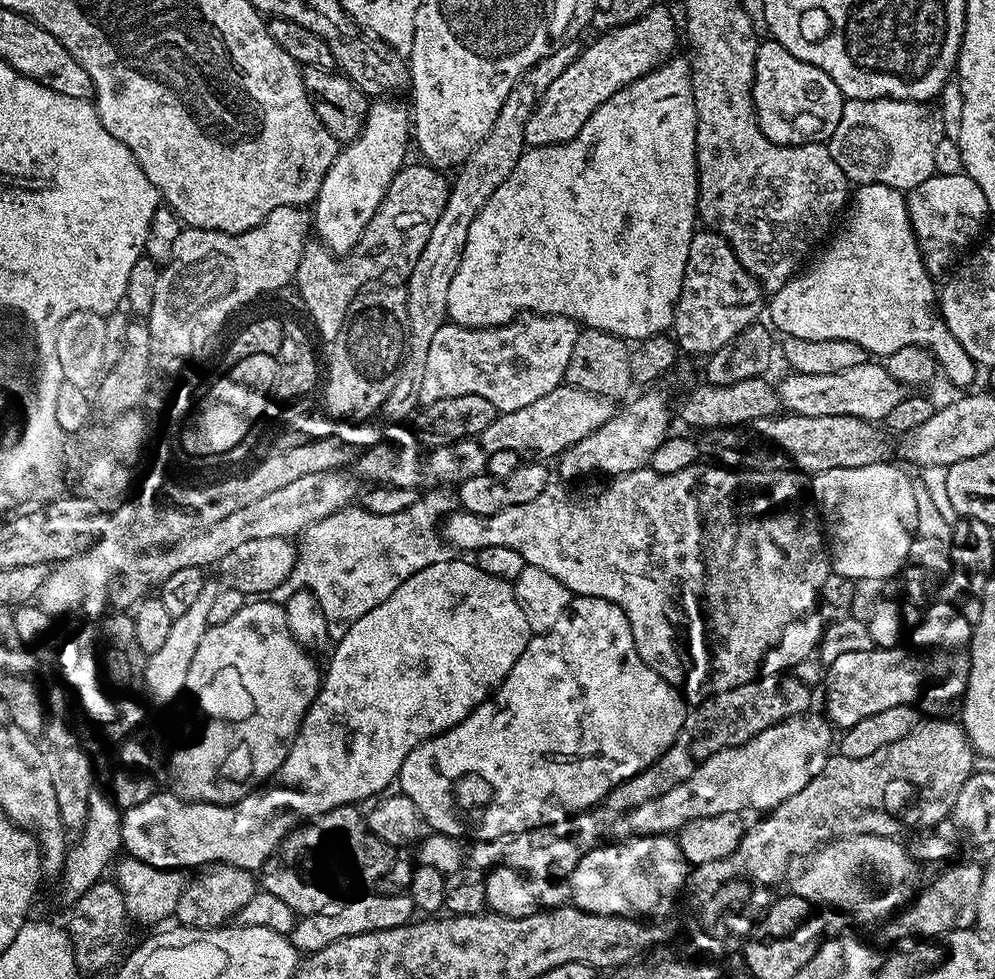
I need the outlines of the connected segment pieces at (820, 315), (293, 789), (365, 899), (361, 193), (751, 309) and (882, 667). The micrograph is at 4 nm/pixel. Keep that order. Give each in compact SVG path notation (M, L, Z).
M885 184L859 185L859 187L855 189L854 195L851 197L850 207L846 212L846 217L847 216L848 221L845 222L844 229L842 229L832 241L830 241L831 239L827 241L827 244L829 243L828 249L826 249L812 265L809 263L803 271L799 274L793 275L783 286L781 286L781 288L776 292L771 293L770 299L766 304L766 316L768 312L769 318L767 317L767 319L770 321L771 327L776 330L781 328L781 333L783 333L784 336L793 336L794 338L814 338L815 340L834 338L835 340L841 340L842 342L858 342L858 346L865 348L869 357L872 358L887 358L890 354L894 354L894 350L902 350L904 346L914 346L915 344L927 346L932 355L936 357L936 362L942 376L945 376L954 387L960 388L956 390L967 389L969 387L967 384L976 376L978 365L976 361L970 358L970 354L966 354L966 350L962 350L958 338L954 338L954 334L950 334L950 330L945 326L938 311L938 284L932 275L926 270L926 266L924 265L924 259L920 253L920 247L916 241L916 235L914 234L912 223L908 217L908 201L905 193L901 191L901 189L891 188Z
M459 558L443 560L434 566L426 566L426 570L418 570L418 574L406 578L402 586L398 586L398 590L394 590L394 594L386 598L386 602L374 606L370 614L362 614L358 622L349 624L343 629L341 636L344 637L337 642L336 649L334 649L335 644L331 649L332 657L328 660L328 668L326 664L320 690L316 693L316 699L309 706L307 714L304 715L304 721L300 723L298 734L292 739L292 745L288 748L286 758L279 772L276 773L274 782L244 796L236 804L198 804L185 802L175 794L169 794L169 796L157 794L150 798L150 802L142 802L142 806L125 808L120 818L120 842L123 851L133 856L135 860L141 860L155 868L169 870L189 870L188 868L199 870L210 864L229 864L249 870L260 870L275 857L289 832L305 818L315 818L335 808L356 806L361 802L367 802L372 797L379 797L386 790L386 786L399 777L402 762L406 762L406 754L410 754L410 750L414 750L422 742L450 730L455 724L465 720L480 703L487 700L504 683L506 674L514 670L514 662L522 658L522 650L526 650L528 641L534 635L530 623L526 620L523 606L516 597L513 585L502 578L494 578L494 574L486 574L486 570L482 570L471 559L460 559L464 560L459 560Z
M368 890L349 899L347 903L335 910L325 910L309 916L300 916L292 928L290 939L297 952L311 954L318 950L326 950L326 946L330 946L347 936L377 932L378 930L394 930L398 926L409 923L415 912L414 902L411 896L407 894L386 894L382 896L375 891Z
M380 98L369 107L368 117L364 120L359 138L345 143L337 151L334 162L316 195L314 201L314 209L316 208L316 216L314 212L314 232L315 235L316 232L320 235L317 236L319 243L323 244L333 254L351 252L353 246L362 238L370 218L374 218L390 182L394 182L394 178L406 163L404 155L408 152L408 144L410 148L410 112L405 105L403 108L402 105L395 104L392 100L395 99Z
M697 230L692 235L690 254L686 262L686 274L682 278L682 290L674 310L671 331L679 351L716 352L734 334L746 326L757 323L766 304L766 293L759 282L736 260L732 247L719 232Z
M929 603L923 609L925 612L920 625L913 632L911 629L912 653L909 656L904 646L872 647L839 655L834 663L827 665L822 680L823 711L837 729L849 728L854 726L854 722L862 722L862 718L870 718L870 714L879 714L882 710L890 710L890 706L903 704L918 706L921 713L940 718L945 715L944 708L952 703L955 705L963 697L965 681L961 673L959 676L952 672L948 676L948 656L940 651L943 648L960 648L963 644L965 647L971 641L973 625L958 609L943 608L936 603Z

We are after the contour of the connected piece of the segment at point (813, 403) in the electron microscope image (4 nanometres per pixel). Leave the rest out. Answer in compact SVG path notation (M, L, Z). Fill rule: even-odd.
M880 362L850 366L842 374L788 374L778 384L778 391L781 405L798 416L853 416L873 422L883 422L906 394L905 385L899 384Z

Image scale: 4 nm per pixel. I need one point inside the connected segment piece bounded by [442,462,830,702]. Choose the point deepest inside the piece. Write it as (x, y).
(719, 574)

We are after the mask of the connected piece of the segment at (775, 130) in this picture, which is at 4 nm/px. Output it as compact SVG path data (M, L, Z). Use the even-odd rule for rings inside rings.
M764 38L757 43L756 61L754 62L754 82L752 83L752 105L756 108L756 121L775 144L818 144L832 139L834 130L838 130L838 118L844 113L846 97L838 90L838 86L818 66L810 66L810 62L802 62L802 58L794 58L786 46L771 38Z

